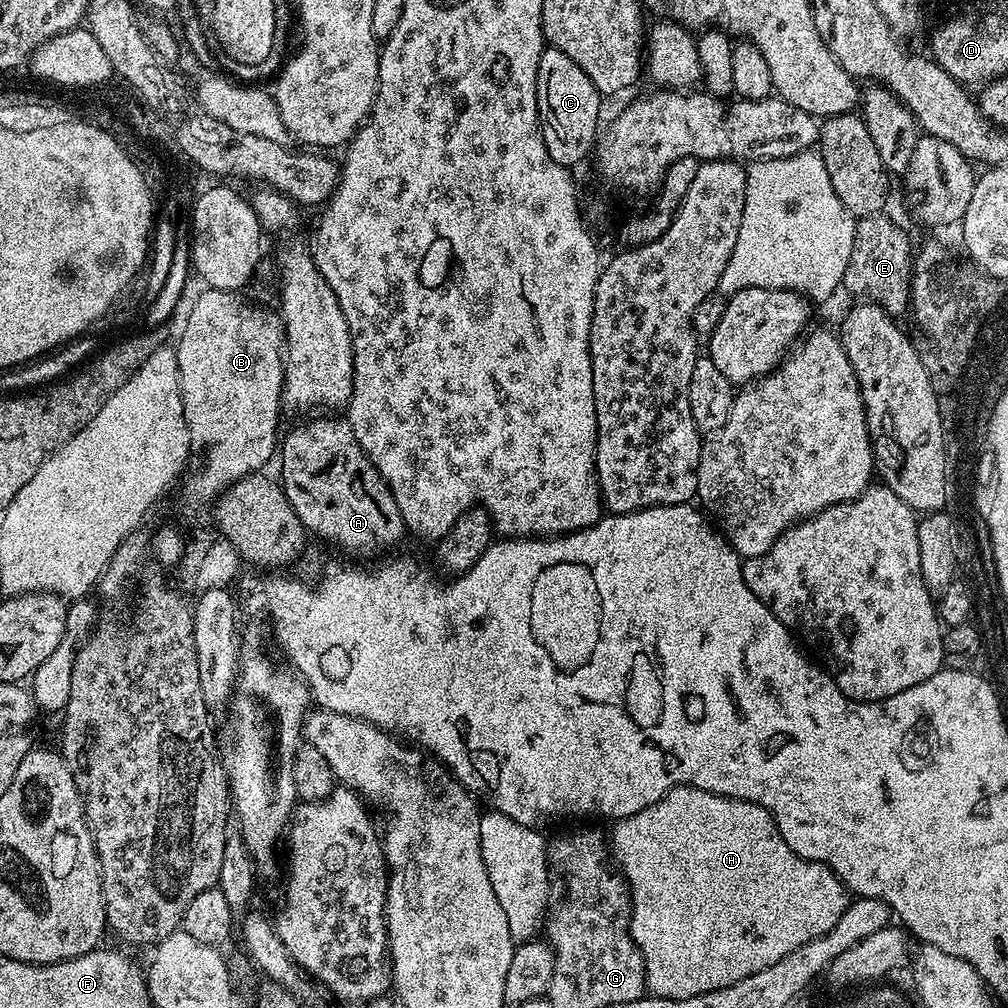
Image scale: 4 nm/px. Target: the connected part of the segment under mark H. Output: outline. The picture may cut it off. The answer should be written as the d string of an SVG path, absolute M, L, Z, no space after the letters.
M681 784L678 788L672 788L656 804L646 806L633 816L625 816L613 832L610 832L610 852L618 865L619 871L632 889L632 941L640 947L640 953L644 955L644 969L648 972L647 987L660 988L661 992L672 992L680 980L680 972L688 968L706 966L706 958L728 958L728 948L742 948L744 946L744 932L760 932L760 916L768 916L768 932L776 932L776 936L768 936L768 960L784 959L786 954L798 950L806 942L814 938L824 936L842 918L844 911L850 903L849 893L840 882L840 877L826 864L819 864L813 860L803 860L782 838L777 830L776 823L772 821L772 813L768 812L760 804L751 804L749 800L733 800L730 796L715 796L701 788L693 788L691 784Z

